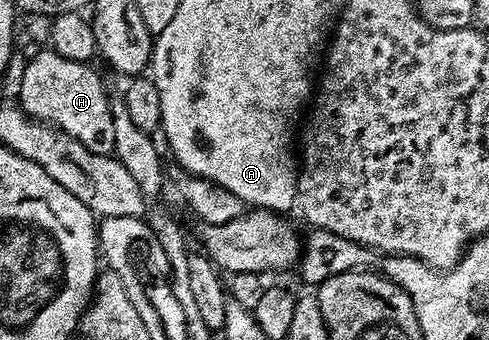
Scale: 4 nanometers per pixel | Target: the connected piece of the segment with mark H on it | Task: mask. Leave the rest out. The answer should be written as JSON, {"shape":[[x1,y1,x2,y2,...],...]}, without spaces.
{"shape":[[40,49,36,56,29,58,25,65,20,110,41,123,50,123,59,131,65,131,74,141,86,145,90,153,112,155,114,152,114,117,110,94,104,88,95,66,78,61,66,61,50,49]]}

